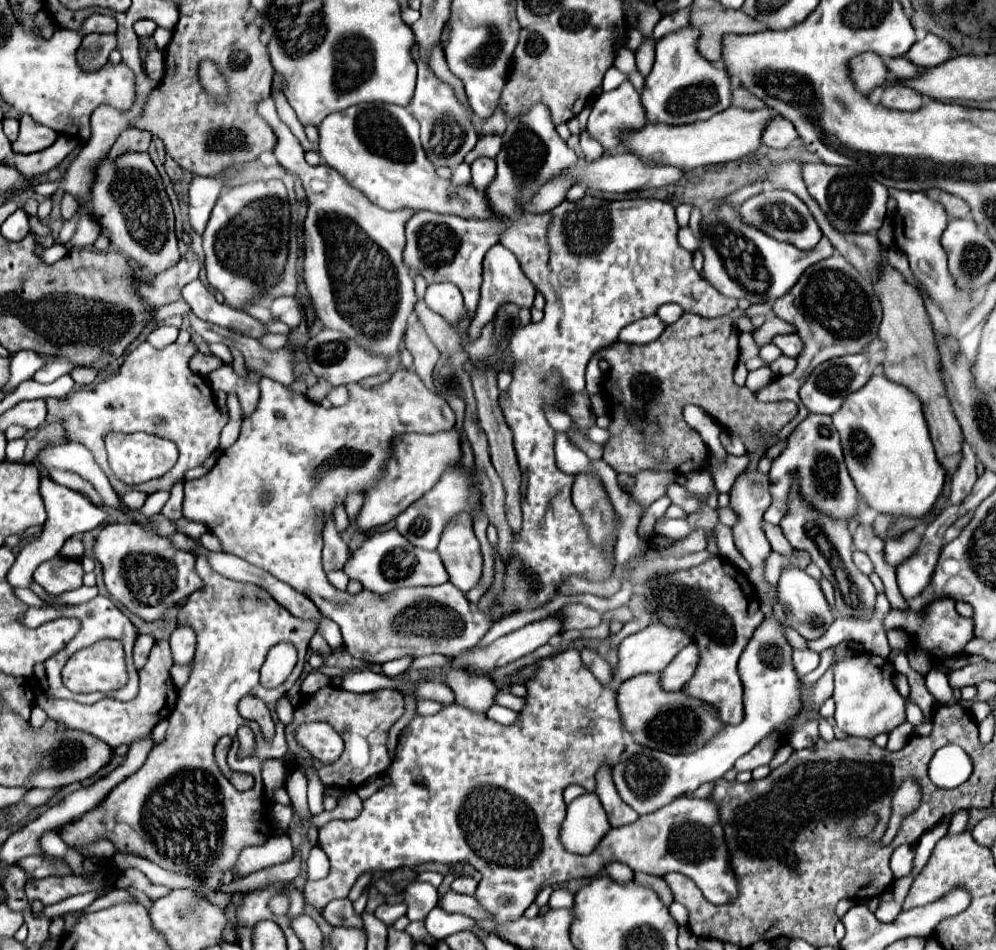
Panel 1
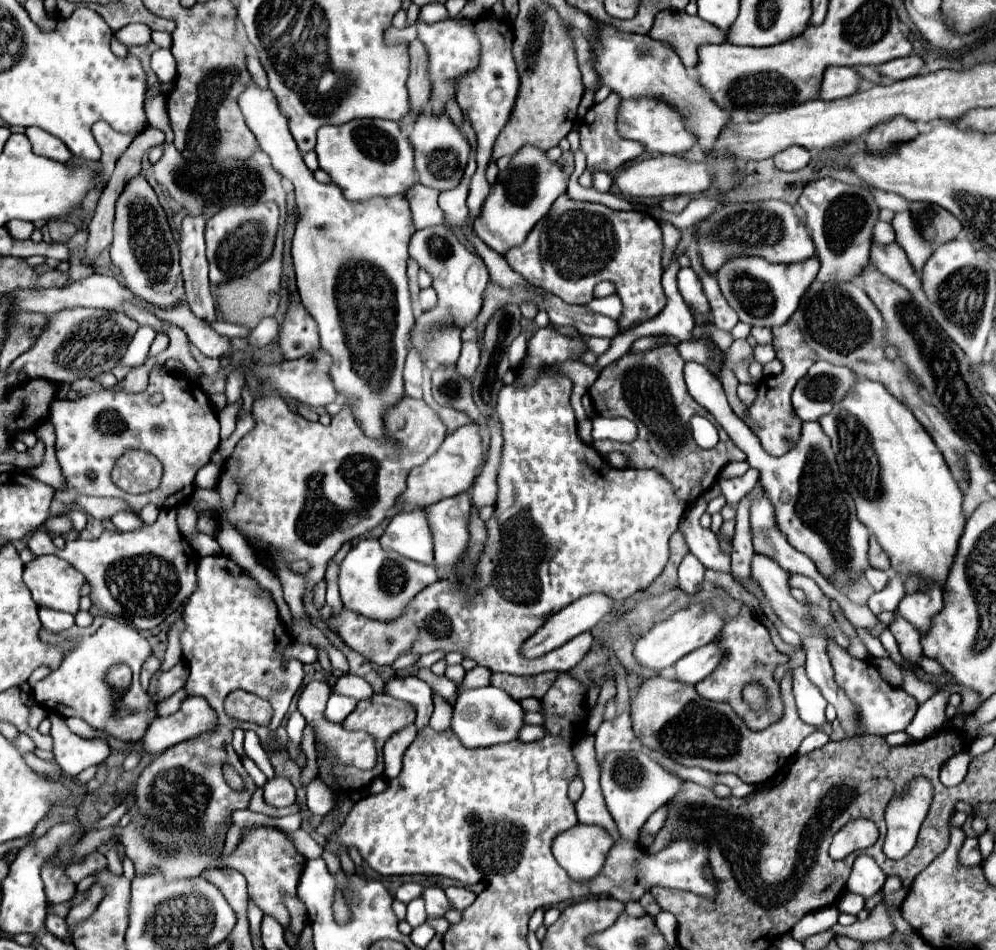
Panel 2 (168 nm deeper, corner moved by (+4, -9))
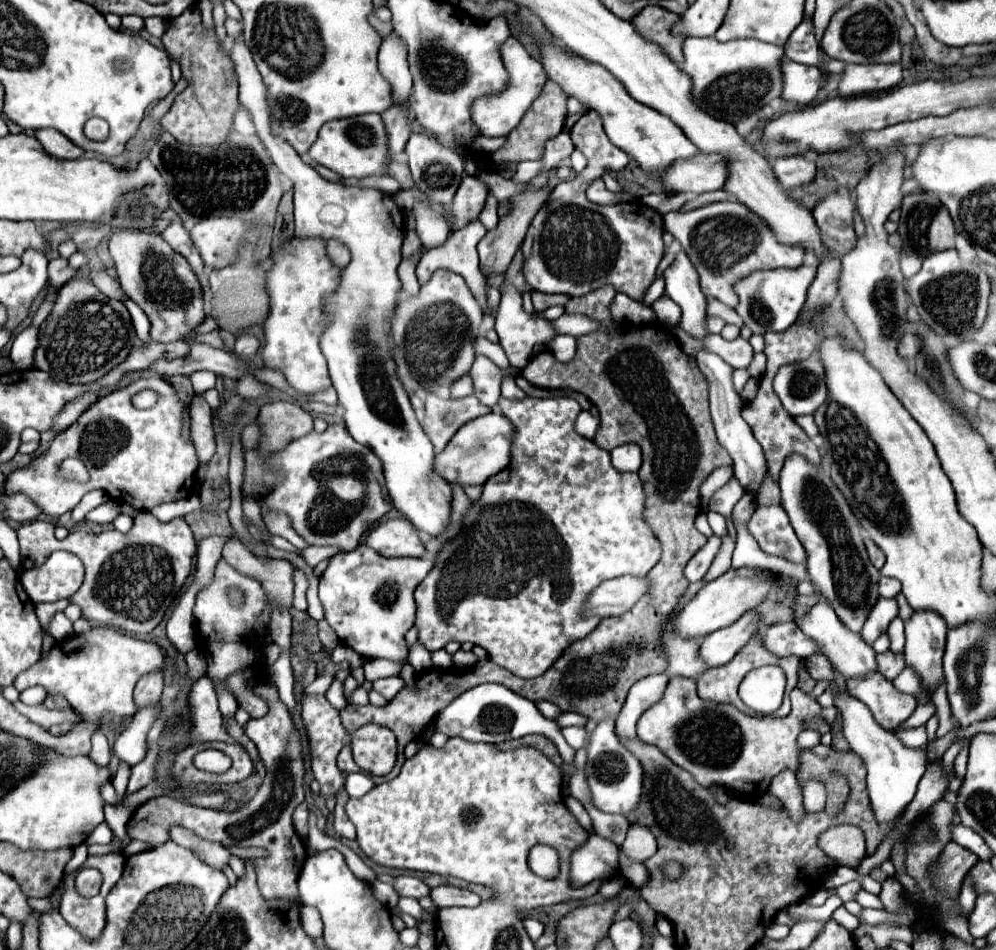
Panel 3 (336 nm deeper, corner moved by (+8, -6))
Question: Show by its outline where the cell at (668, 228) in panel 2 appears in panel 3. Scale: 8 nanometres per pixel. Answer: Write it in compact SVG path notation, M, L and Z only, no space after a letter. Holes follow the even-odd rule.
M660 276L657 278L657 280L654 280L654 282L649 287L646 295L643 298L643 304L651 306L654 301L664 295L664 290L665 282L663 276Z

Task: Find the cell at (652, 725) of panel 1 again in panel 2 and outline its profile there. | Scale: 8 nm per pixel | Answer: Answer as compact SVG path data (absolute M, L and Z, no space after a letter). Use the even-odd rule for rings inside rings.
M791 670L779 685L784 703L783 718L765 730L753 732L739 720L729 704L705 700L695 692L693 686L653 676L643 680L635 696L629 700L633 730L643 746L661 752L675 762L681 762L681 766L699 766L715 774L729 772L747 784L763 784L771 780L777 770L781 770L787 758L797 752L803 738L807 738L811 732L823 730L825 734L831 734L831 724L815 728L799 718L792 691Z

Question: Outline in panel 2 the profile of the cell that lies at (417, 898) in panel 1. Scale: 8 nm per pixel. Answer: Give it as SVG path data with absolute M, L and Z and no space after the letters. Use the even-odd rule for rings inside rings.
M415 898L407 904L407 918L405 918L413 928L417 928L419 924L423 924L427 920L427 912L425 912L425 904L423 898Z

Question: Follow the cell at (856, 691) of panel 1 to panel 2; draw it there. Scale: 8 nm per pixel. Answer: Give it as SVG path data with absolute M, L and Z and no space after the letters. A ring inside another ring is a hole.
M829 644L827 648L829 658L831 658L831 666L835 672L835 684L847 694L847 698L855 704L857 708L857 720L859 720L859 732L861 734L873 734L873 736L887 736L891 732L901 732L905 730L905 726L913 720L915 712L917 712L917 700L913 696L909 696L905 690L901 688L893 688L891 684L887 684L881 674L877 672L875 664L869 660L857 660L853 656L847 654L847 650Z

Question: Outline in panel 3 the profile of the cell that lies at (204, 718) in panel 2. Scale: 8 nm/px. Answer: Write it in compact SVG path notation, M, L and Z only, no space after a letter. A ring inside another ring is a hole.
M207 675L201 677L193 685L191 695L189 695L189 707L191 707L191 715L193 715L193 729L191 729L193 739L235 743L223 729L215 687Z

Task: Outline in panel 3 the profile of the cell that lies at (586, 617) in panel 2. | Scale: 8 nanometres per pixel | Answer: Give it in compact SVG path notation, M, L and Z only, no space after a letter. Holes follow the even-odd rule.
M617 577L603 581L589 597L585 609L599 617L613 617L623 615L629 611L637 599L641 599L649 591L647 577Z

